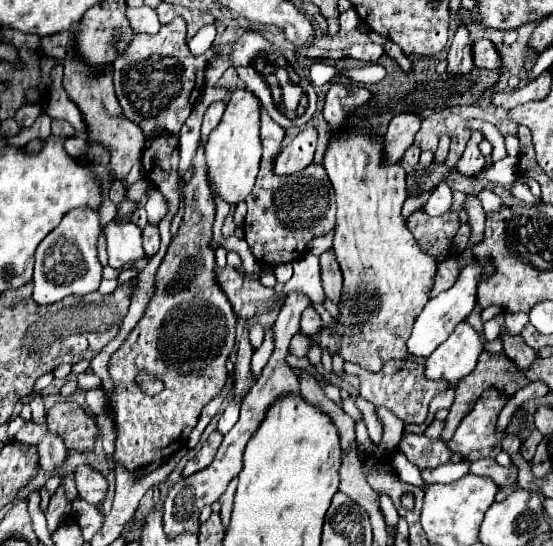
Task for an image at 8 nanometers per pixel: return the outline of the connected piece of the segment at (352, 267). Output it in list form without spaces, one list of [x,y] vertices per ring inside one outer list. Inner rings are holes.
[[[333,83],[325,97],[323,115],[333,129],[333,137],[323,161],[323,167],[331,179],[331,185],[337,195],[337,231],[333,241],[333,251],[339,261],[343,273],[343,289],[341,289],[341,303],[339,303],[339,317],[335,319],[333,327],[321,327],[315,335],[297,333],[291,339],[289,353],[297,357],[305,357],[309,353],[309,345],[315,341],[321,349],[329,349],[331,355],[339,353],[343,361],[361,365],[363,369],[377,373],[381,365],[391,359],[405,359],[407,353],[407,339],[411,335],[413,323],[417,315],[423,311],[425,303],[429,301],[429,293],[433,289],[433,279],[437,275],[437,261],[425,255],[415,237],[409,233],[405,219],[401,215],[403,203],[407,199],[407,175],[399,163],[385,165],[383,163],[383,149],[381,139],[365,135],[363,129],[343,129],[345,115],[355,111],[357,107],[365,105],[371,99],[371,93],[365,87],[349,87],[341,83]]]

